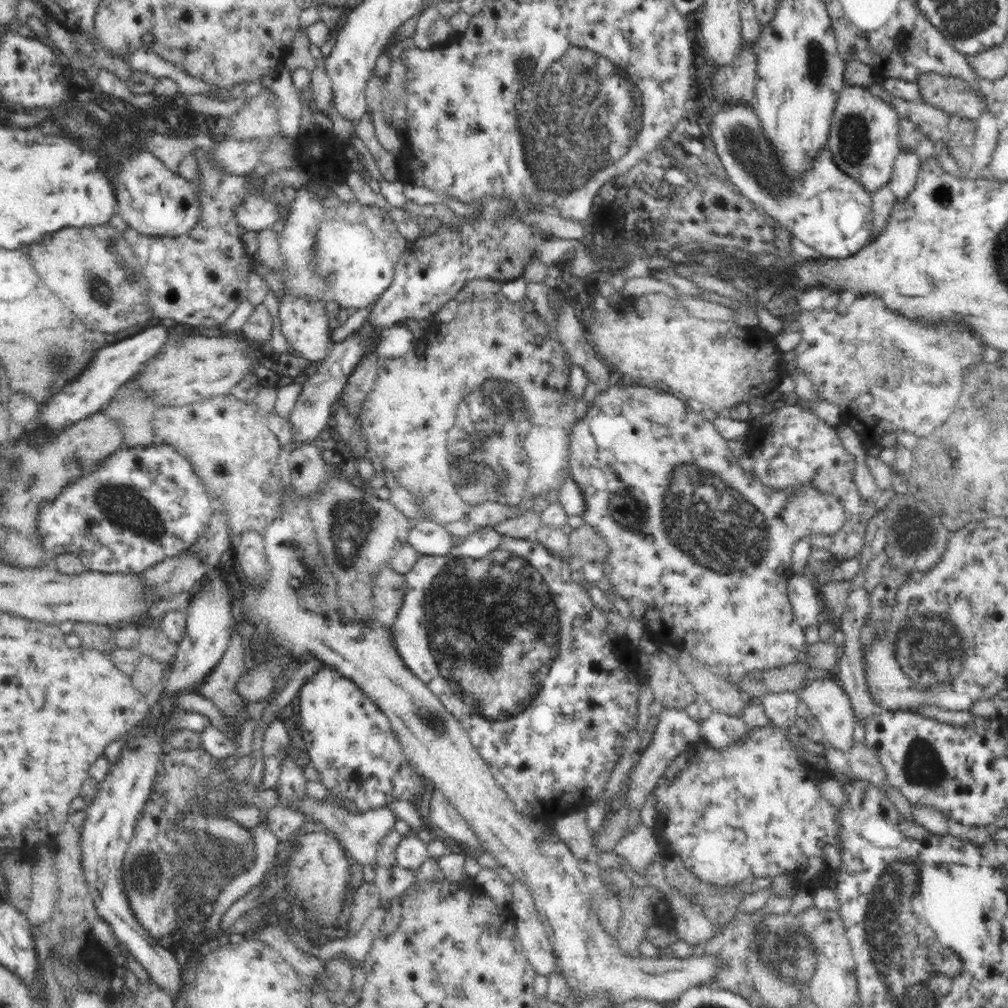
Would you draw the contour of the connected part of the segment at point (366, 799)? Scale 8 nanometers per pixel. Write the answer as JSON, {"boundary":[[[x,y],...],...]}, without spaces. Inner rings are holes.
{"boundary":[[[324,666],[293,689],[300,692],[297,694],[300,698],[300,743],[320,776],[319,785],[341,800],[354,802],[358,812],[390,806],[394,798],[402,798],[410,800],[418,809],[414,820],[420,820],[420,824],[437,823],[438,819],[427,815],[426,811],[429,783],[408,762],[388,717],[362,694],[354,681]]]}

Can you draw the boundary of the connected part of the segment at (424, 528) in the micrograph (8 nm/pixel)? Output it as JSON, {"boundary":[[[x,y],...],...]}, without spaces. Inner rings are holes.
{"boundary":[[[430,518],[417,521],[407,536],[420,555],[448,555],[457,550],[457,540],[449,534],[448,527],[436,524]]]}

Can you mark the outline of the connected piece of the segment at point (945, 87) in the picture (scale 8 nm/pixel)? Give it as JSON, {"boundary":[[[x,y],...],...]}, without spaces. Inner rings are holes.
{"boundary":[[[921,73],[916,80],[920,86],[921,100],[952,115],[960,115],[966,125],[976,120],[987,109],[986,86],[969,83],[960,77],[938,73]]]}

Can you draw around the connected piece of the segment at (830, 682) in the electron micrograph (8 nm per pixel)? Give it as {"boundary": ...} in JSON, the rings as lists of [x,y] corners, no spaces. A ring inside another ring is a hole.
{"boundary":[[[836,677],[808,679],[805,687],[802,690],[799,689],[794,698],[804,701],[804,704],[808,706],[810,714],[814,715],[814,718],[824,731],[822,741],[826,745],[834,746],[834,748],[843,752],[848,752],[854,746],[854,724],[858,723],[858,720],[853,713],[849,697]]]}

